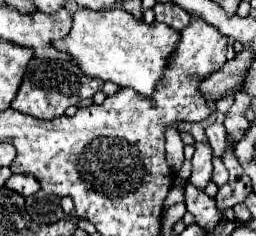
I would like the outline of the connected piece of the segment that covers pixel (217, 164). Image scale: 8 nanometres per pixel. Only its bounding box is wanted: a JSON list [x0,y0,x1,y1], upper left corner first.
[212,157,228,187]

